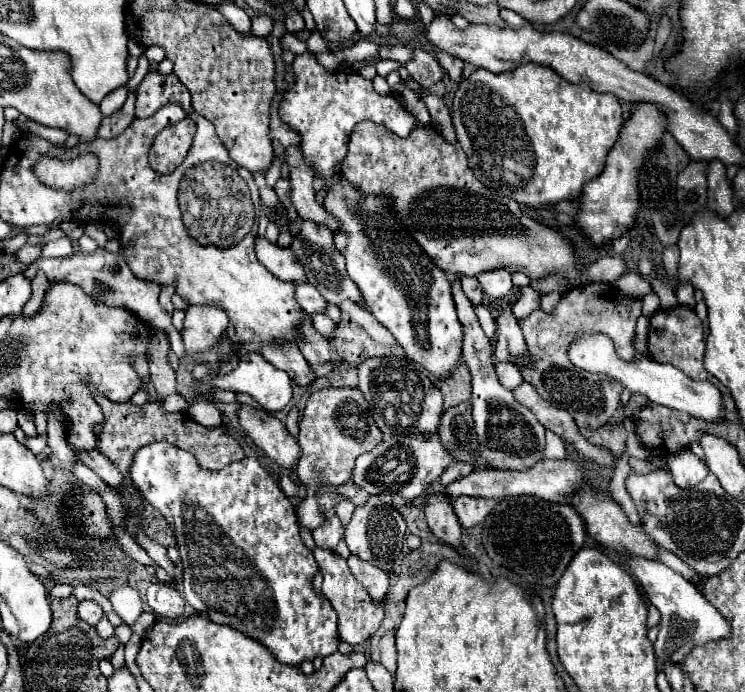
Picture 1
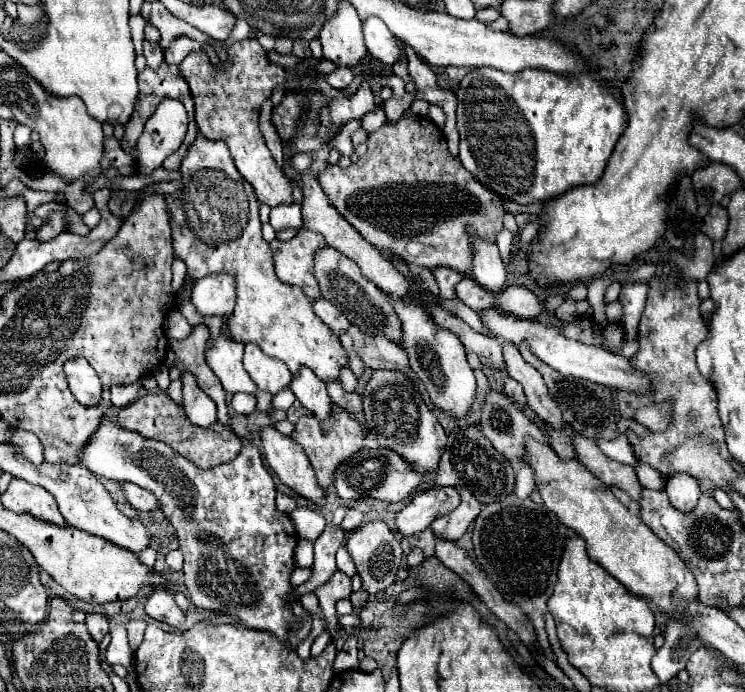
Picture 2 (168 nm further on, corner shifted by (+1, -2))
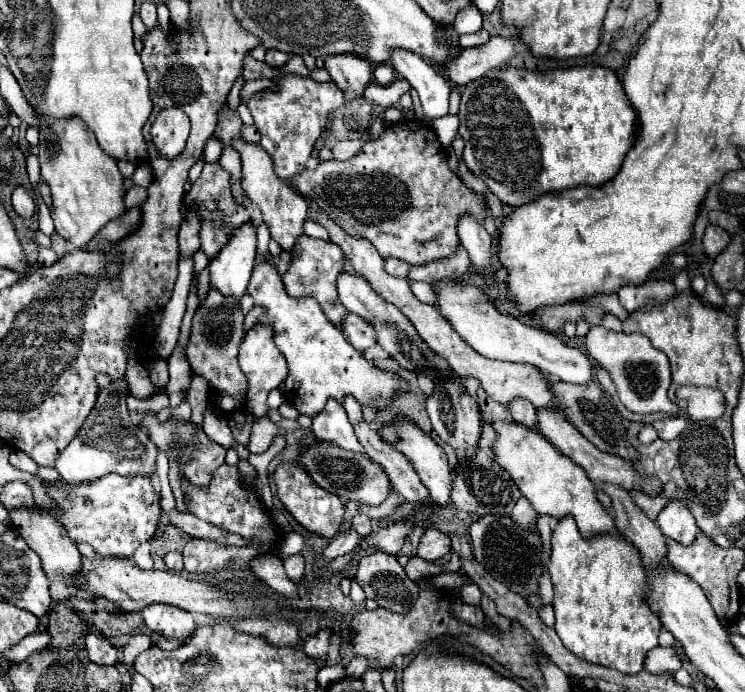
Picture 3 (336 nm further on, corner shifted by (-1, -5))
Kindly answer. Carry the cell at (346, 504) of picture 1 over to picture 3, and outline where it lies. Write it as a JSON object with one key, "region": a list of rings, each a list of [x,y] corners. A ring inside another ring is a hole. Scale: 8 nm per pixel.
{"region":[[[363,513],[355,515],[355,517],[353,517],[353,529],[355,529],[361,537],[369,535],[369,533],[373,531],[373,527],[371,527],[371,519],[369,519],[367,515],[363,515]]]}

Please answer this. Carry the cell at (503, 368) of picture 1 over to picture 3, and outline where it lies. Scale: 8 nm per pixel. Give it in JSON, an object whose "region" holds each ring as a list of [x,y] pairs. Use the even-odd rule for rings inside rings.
{"region":[[[517,399],[513,403],[509,403],[509,411],[513,415],[513,421],[525,425],[525,427],[535,427],[537,425],[537,409],[525,401],[525,399]]]}

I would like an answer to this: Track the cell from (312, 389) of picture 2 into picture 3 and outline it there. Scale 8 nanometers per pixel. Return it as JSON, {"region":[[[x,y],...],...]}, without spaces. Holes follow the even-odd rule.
{"region":[[[329,399],[329,403],[327,403],[327,407],[325,407],[323,413],[319,413],[319,415],[313,417],[311,433],[317,439],[335,443],[337,447],[341,447],[345,451],[353,451],[353,453],[365,455],[365,449],[357,441],[353,425],[349,423],[345,409],[337,401],[333,401],[333,399]]]}

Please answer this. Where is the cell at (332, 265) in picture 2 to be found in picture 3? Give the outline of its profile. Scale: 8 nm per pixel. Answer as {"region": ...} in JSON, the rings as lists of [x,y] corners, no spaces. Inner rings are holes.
{"region":[[[341,273],[339,281],[337,281],[337,291],[339,291],[339,299],[341,303],[349,309],[349,313],[361,315],[365,319],[371,321],[371,325],[375,327],[377,333],[377,343],[407,371],[413,373],[443,373],[443,377],[451,377],[455,379],[457,375],[453,373],[453,369],[449,367],[449,363],[445,363],[445,359],[439,359],[439,355],[435,355],[425,341],[419,337],[419,333],[415,331],[413,323],[391,303],[385,303],[375,291],[373,287],[367,283],[367,279],[353,275],[353,273]]]}

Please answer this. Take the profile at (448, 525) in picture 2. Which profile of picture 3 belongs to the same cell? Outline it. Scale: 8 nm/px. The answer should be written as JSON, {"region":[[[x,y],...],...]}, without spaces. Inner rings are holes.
{"region":[[[431,525],[431,527],[425,529],[425,533],[419,541],[417,557],[425,559],[425,561],[437,561],[437,559],[441,559],[443,555],[449,553],[449,549],[451,549],[449,545],[451,545],[449,535]]]}

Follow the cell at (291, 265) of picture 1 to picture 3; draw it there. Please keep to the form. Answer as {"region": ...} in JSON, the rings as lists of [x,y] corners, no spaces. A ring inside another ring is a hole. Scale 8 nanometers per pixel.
{"region":[[[301,235],[293,247],[293,263],[289,265],[287,273],[283,275],[283,283],[291,297],[317,299],[317,303],[321,305],[325,315],[331,319],[331,323],[335,327],[341,327],[345,313],[349,313],[337,297],[337,275],[341,275],[341,271],[345,271],[345,255],[339,245]]]}

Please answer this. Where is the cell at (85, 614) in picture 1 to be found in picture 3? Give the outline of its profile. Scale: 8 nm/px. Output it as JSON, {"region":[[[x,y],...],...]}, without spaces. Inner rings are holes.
{"region":[[[95,633],[87,635],[85,649],[89,653],[89,659],[97,665],[117,665],[119,661],[117,649],[103,635],[95,635]]]}

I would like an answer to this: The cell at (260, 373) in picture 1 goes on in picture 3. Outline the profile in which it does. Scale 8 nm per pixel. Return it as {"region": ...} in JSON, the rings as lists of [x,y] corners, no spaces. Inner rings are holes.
{"region":[[[255,323],[253,329],[247,331],[241,349],[239,349],[239,365],[241,371],[247,375],[249,379],[249,391],[247,391],[247,409],[259,419],[263,415],[267,415],[269,407],[267,407],[267,393],[275,387],[279,387],[285,377],[287,377],[287,363],[285,357],[277,351],[275,343],[273,343],[273,329],[265,323]]]}

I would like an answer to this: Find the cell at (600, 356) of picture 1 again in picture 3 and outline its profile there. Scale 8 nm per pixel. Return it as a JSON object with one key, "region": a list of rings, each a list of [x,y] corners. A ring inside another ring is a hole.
{"region":[[[435,281],[433,291],[437,295],[437,307],[439,313],[451,323],[453,329],[461,335],[465,343],[469,343],[477,353],[489,357],[489,359],[501,359],[501,361],[519,361],[529,363],[549,375],[551,381],[565,381],[565,383],[589,383],[591,381],[591,361],[585,353],[581,353],[575,347],[565,345],[561,339],[557,339],[551,333],[545,333],[541,329],[533,329],[519,319],[501,315],[495,305],[487,299],[487,295],[465,281]]]}

